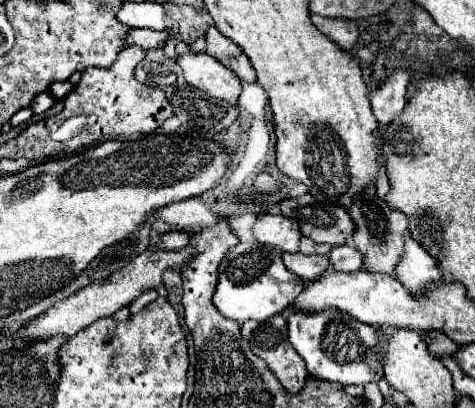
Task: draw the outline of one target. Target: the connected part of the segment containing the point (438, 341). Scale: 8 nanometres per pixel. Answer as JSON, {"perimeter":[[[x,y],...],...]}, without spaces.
{"perimeter":[[[425,331],[423,333],[423,341],[427,343],[427,351],[433,355],[433,357],[443,357],[443,355],[453,355],[459,345],[453,343],[449,337],[445,337],[443,333],[437,333],[437,331]]]}

